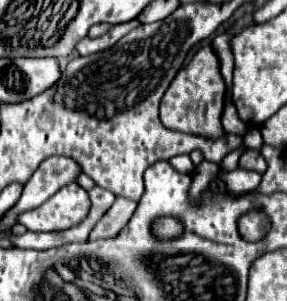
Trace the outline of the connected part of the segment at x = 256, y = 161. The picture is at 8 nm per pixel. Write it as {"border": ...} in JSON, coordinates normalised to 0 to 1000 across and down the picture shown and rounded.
{"border":[[[854,498],[833,525],[833,551],[840,558],[861,558],[861,565],[895,565],[895,571],[923,571],[930,545],[923,545],[923,525],[909,518],[902,498]]]}

